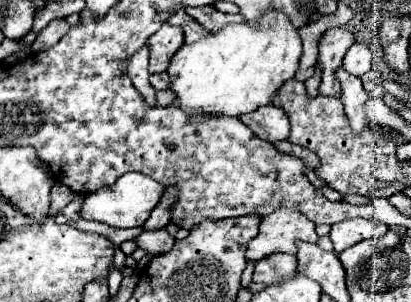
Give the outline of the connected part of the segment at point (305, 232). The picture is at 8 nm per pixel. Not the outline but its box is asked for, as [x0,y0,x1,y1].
[247,209,317,261]

